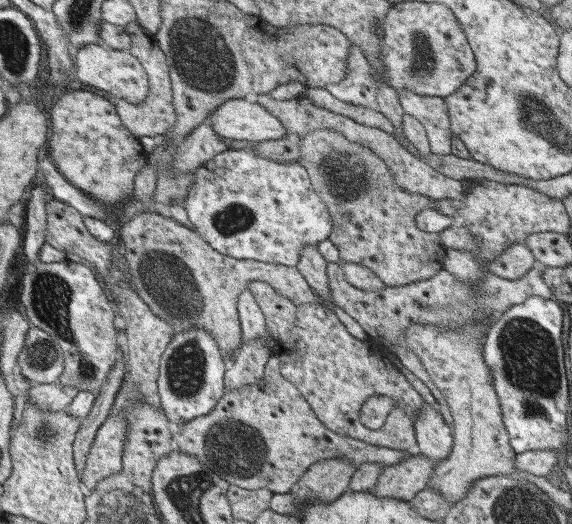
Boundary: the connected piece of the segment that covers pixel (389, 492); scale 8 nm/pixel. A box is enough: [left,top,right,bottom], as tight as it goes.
[369,455,436,500]

